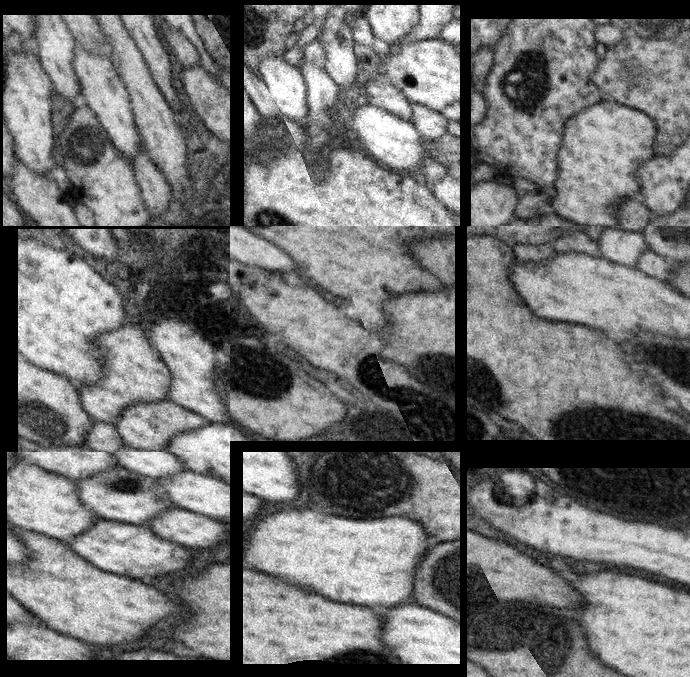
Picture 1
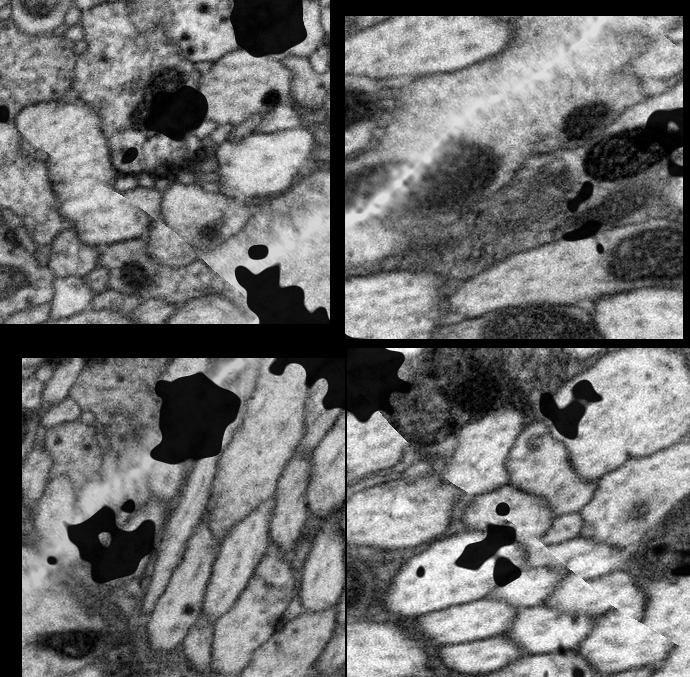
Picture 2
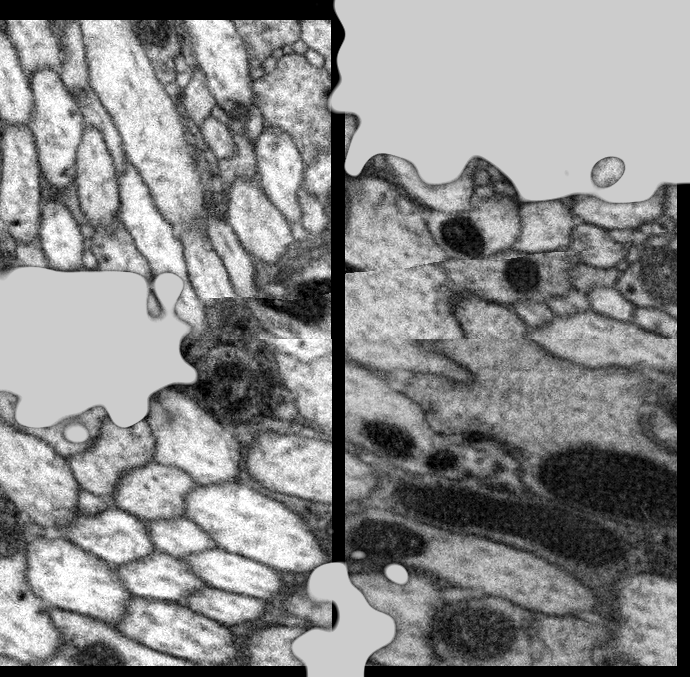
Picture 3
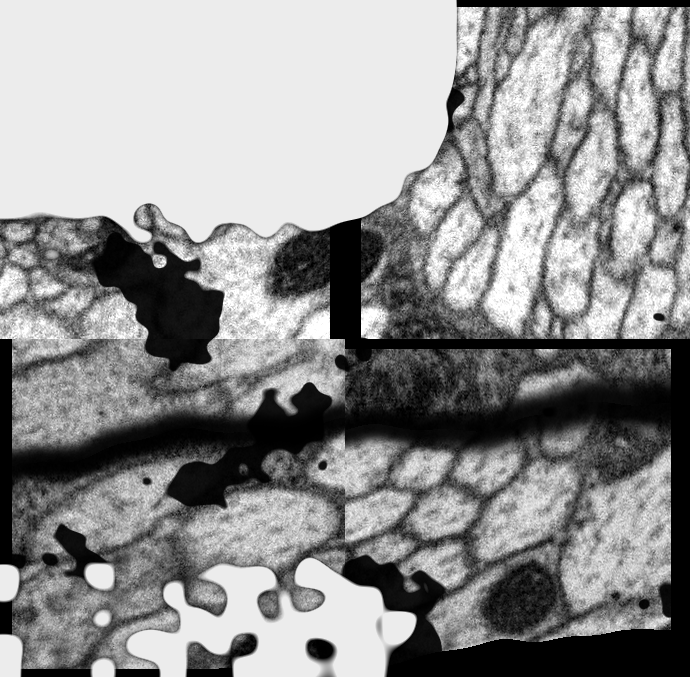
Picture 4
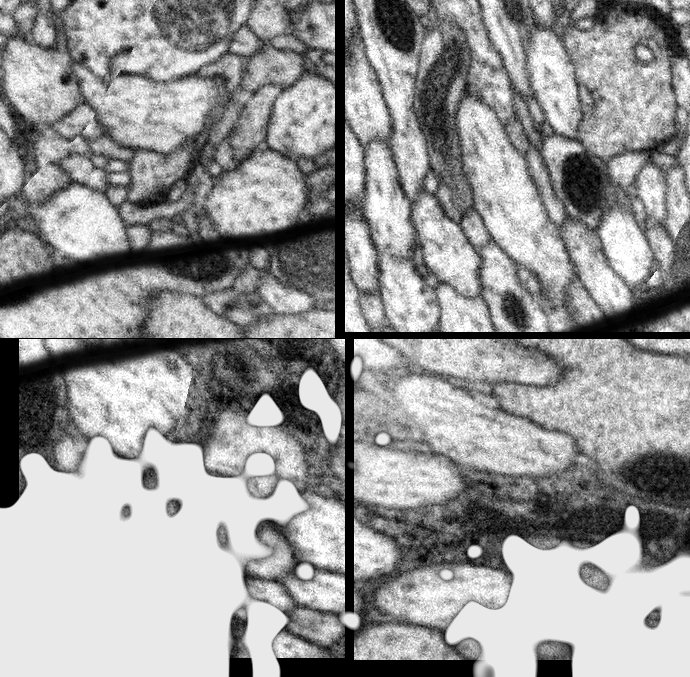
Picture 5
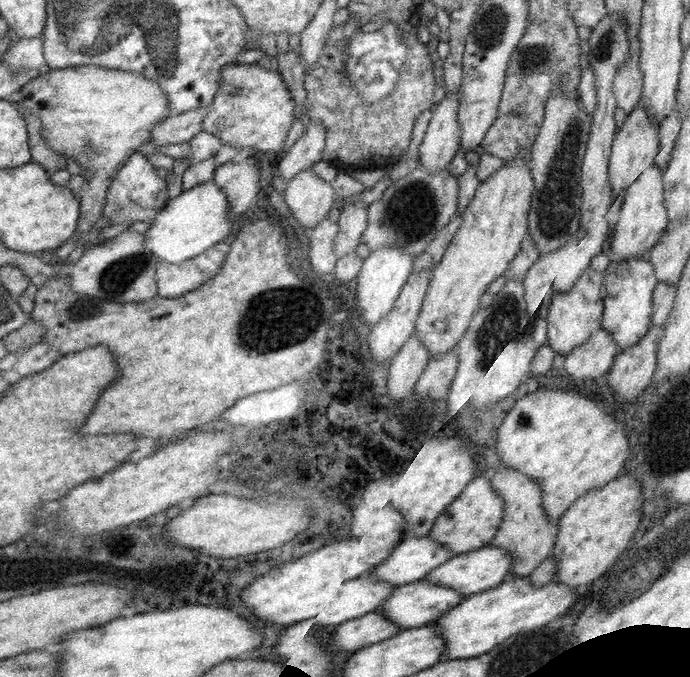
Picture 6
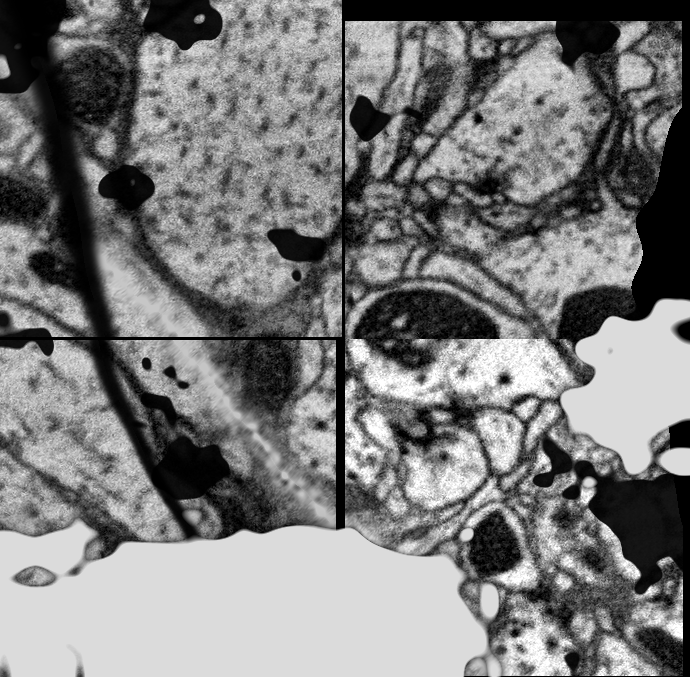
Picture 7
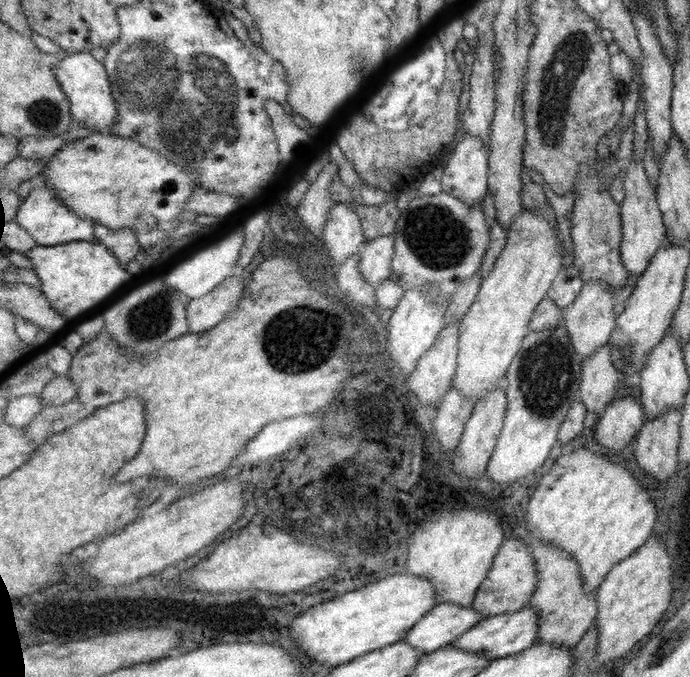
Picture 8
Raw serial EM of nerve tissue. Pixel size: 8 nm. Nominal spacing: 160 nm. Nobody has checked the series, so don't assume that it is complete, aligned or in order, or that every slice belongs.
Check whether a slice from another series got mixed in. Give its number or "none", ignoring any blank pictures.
7

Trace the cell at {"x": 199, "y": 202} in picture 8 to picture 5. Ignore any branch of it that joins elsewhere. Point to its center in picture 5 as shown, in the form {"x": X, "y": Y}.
{"x": 95, "y": 93}

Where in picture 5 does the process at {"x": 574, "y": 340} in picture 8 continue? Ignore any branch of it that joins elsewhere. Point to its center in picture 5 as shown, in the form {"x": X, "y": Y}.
{"x": 447, "y": 250}

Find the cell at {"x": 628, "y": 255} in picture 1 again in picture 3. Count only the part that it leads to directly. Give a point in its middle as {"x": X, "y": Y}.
{"x": 607, "y": 302}

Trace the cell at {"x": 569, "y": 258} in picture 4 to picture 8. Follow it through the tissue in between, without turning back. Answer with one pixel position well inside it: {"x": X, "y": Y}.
{"x": 598, "y": 386}

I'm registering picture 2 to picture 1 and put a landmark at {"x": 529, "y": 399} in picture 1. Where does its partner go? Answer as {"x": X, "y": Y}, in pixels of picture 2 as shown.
{"x": 535, "y": 127}

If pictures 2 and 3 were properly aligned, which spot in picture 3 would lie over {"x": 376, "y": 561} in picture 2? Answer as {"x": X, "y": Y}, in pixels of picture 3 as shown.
{"x": 302, "y": 508}

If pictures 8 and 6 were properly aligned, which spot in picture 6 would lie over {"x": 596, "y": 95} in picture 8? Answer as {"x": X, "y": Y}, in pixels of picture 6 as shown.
{"x": 563, "y": 97}

